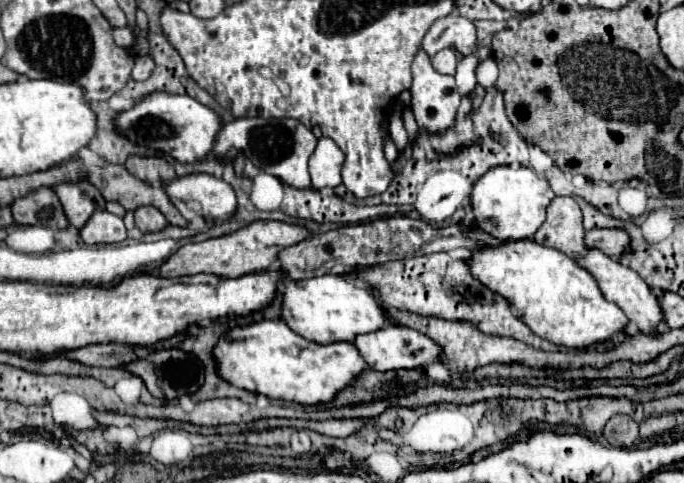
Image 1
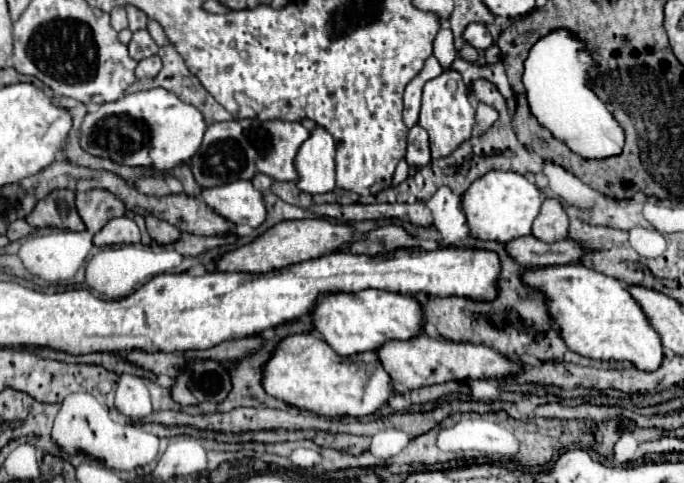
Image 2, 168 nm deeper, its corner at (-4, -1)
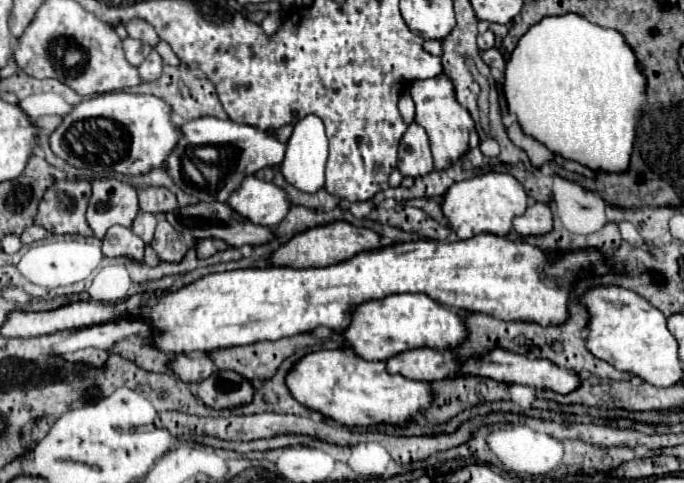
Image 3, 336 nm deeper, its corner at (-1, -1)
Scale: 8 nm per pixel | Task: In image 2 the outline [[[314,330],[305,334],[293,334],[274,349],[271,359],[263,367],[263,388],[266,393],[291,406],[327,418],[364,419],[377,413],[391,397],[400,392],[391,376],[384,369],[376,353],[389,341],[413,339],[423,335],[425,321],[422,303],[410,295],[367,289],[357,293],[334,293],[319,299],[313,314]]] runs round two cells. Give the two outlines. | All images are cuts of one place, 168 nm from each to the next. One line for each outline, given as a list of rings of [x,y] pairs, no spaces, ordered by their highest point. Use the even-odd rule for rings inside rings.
[[[367,289],[357,293],[334,293],[319,299],[313,314],[314,330],[343,357],[354,357],[368,351],[378,351],[389,341],[413,339],[423,335],[425,321],[422,303],[410,295]]]
[[[317,330],[293,334],[281,340],[263,372],[262,385],[266,393],[287,403],[291,409],[327,418],[364,419],[377,413],[400,392],[376,351],[343,357],[327,344]]]

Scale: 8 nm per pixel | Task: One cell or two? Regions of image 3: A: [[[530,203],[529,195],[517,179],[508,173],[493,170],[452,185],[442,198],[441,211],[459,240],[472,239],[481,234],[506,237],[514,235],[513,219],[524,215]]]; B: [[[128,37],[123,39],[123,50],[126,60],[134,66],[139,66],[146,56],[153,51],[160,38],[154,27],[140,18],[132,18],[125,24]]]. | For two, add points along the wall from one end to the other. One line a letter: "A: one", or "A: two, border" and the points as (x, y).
A: one
B: two, border (128, 36), (143, 40), (152, 48)

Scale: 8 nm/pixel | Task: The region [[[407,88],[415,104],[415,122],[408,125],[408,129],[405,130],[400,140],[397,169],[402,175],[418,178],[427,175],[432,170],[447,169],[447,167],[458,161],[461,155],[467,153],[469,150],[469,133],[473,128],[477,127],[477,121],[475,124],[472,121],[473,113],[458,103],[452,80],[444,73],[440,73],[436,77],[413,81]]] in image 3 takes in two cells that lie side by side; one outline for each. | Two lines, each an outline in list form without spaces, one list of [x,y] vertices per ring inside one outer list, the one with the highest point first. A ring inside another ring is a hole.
[[[444,73],[413,81],[407,88],[415,104],[415,122],[426,130],[429,139],[434,170],[447,169],[469,150],[469,133],[477,127],[477,121],[475,124],[473,113],[458,103],[452,80]]]
[[[416,122],[408,125],[400,140],[397,169],[402,175],[413,178],[427,175],[434,170],[426,130]]]

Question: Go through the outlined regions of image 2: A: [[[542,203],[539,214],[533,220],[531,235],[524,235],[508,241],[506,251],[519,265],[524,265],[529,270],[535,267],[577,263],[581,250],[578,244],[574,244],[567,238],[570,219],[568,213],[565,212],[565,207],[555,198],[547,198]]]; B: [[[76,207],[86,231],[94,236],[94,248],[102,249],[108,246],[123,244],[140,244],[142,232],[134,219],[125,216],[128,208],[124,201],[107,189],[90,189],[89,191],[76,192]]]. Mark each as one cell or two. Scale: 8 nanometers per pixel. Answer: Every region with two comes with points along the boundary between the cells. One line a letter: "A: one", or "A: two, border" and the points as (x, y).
A: two, border (531, 235), (545, 242), (553, 242), (563, 238), (567, 239)
B: two, border (124, 216), (111, 218), (94, 236)

